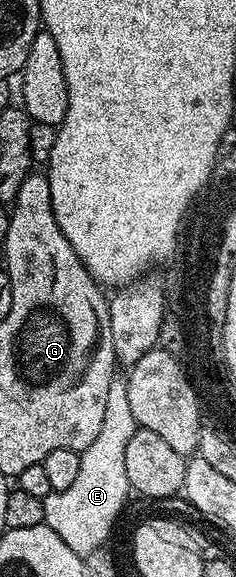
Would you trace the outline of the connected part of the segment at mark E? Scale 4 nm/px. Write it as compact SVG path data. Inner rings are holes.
M114 375L111 386L107 390L107 410L103 410L103 426L99 426L99 434L95 434L95 442L87 446L81 453L79 474L75 483L67 486L62 492L50 492L45 497L45 525L75 554L81 557L91 554L96 548L105 548L105 539L113 532L113 523L117 515L125 508L125 499L131 496L129 479L127 478L127 442L131 434L135 434L138 424L131 414L130 399L127 398L128 386L126 377Z

